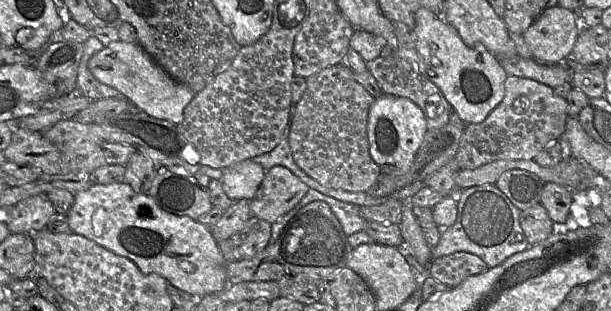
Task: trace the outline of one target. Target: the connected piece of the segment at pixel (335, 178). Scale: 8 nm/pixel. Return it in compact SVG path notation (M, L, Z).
M344 63L329 66L306 78L306 90L293 106L289 132L289 147L299 168L324 187L354 193L367 192L382 174L370 155L367 136L368 114L374 99L355 80L354 72Z

